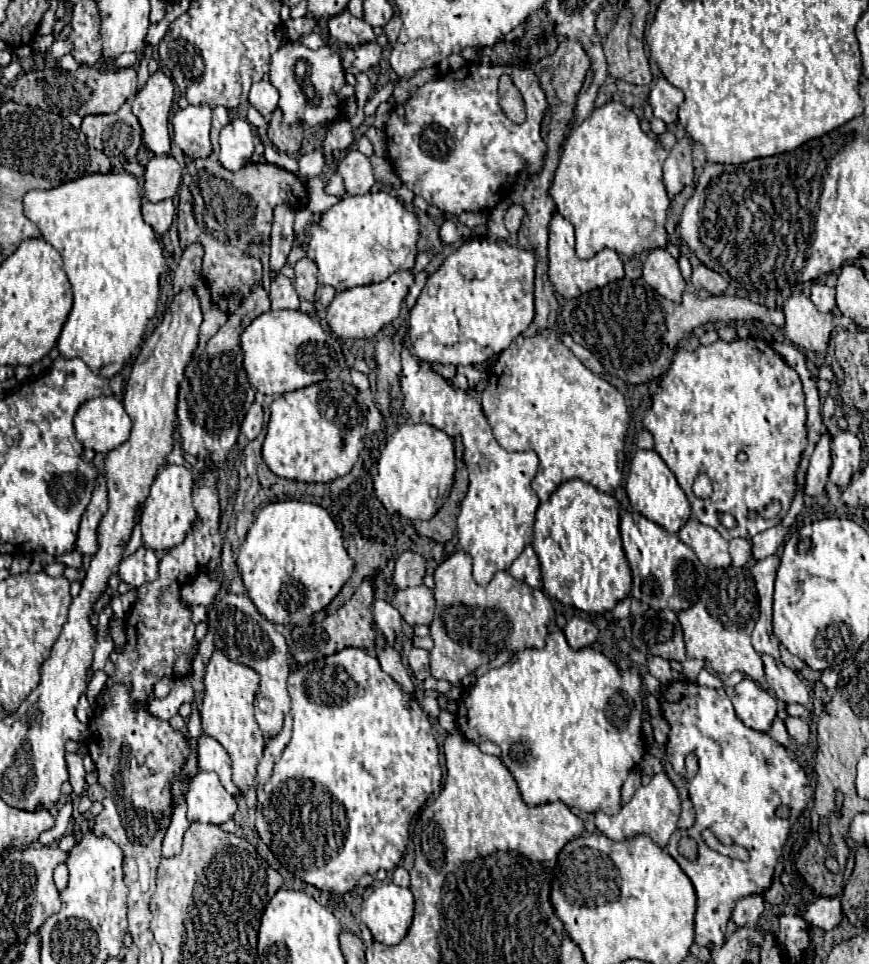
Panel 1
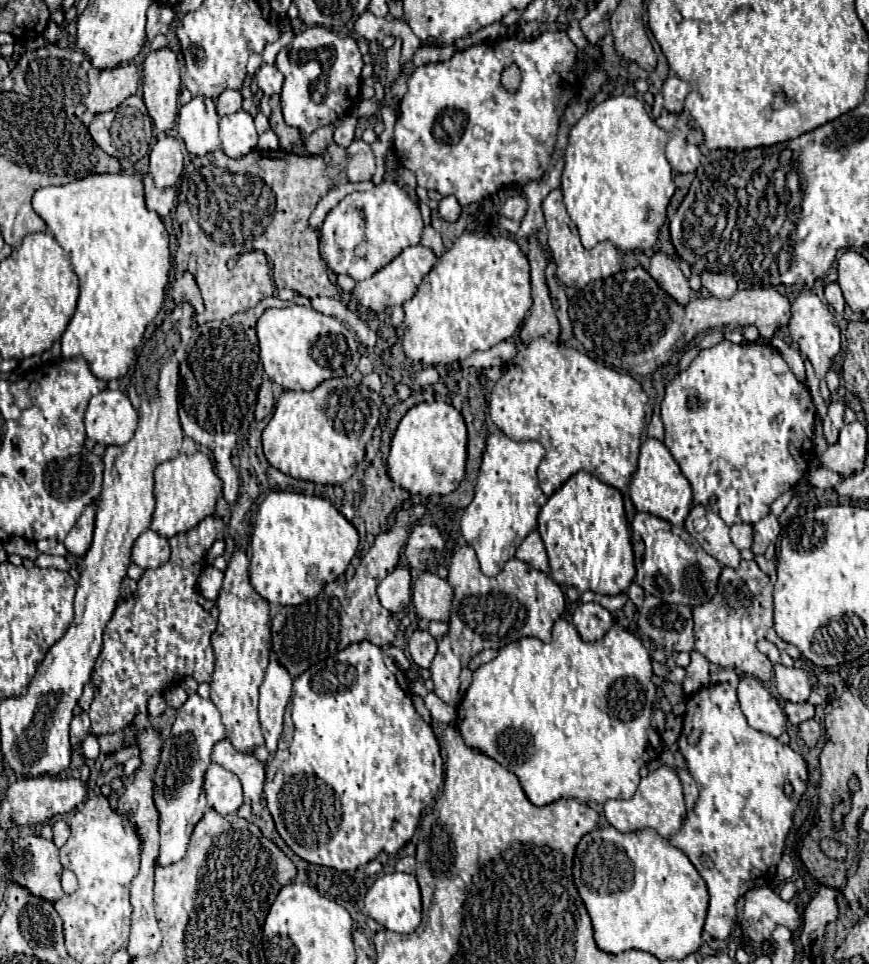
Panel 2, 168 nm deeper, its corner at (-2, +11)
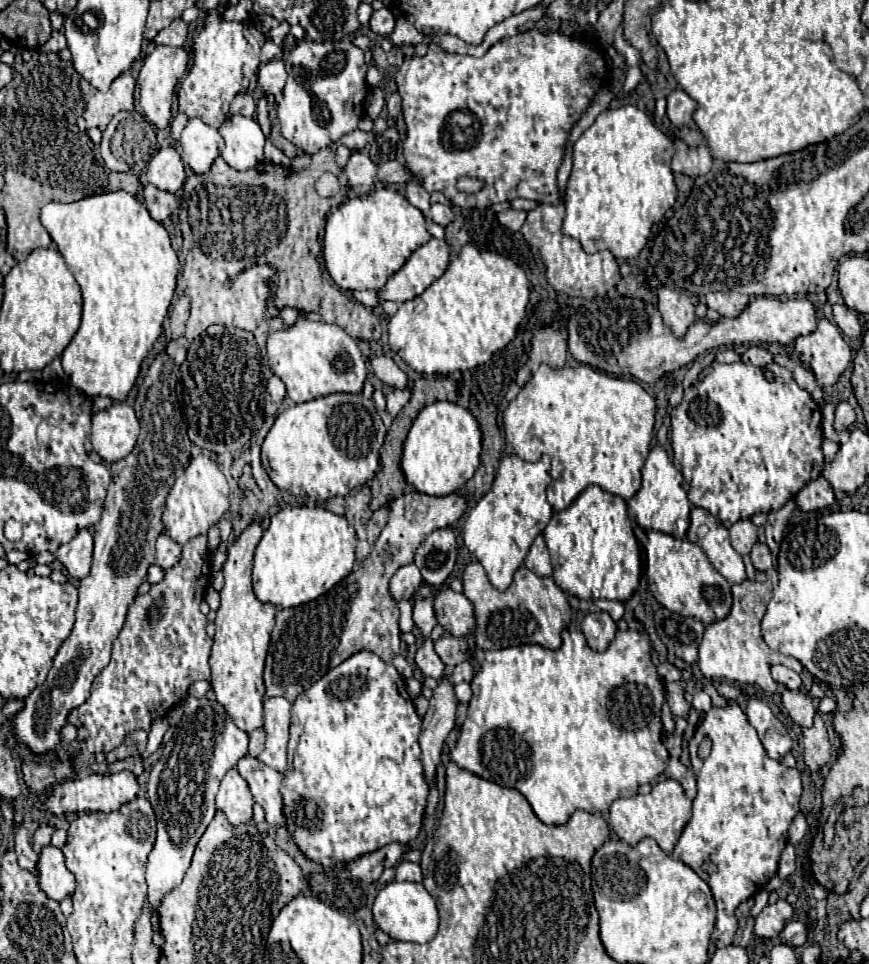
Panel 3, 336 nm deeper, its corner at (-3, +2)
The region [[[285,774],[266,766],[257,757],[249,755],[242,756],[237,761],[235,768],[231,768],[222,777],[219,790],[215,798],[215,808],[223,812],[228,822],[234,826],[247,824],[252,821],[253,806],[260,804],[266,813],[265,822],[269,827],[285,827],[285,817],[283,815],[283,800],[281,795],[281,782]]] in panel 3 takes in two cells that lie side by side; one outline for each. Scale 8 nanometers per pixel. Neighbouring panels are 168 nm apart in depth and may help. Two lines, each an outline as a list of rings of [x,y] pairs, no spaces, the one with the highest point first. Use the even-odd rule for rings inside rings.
[[[249,755],[237,761],[235,770],[246,780],[254,803],[264,808],[265,822],[269,827],[285,827],[281,795],[281,782],[285,774]]]
[[[235,768],[228,770],[222,777],[215,798],[217,811],[223,812],[230,824],[239,826],[239,824],[251,823],[254,805],[246,780],[238,774]]]

